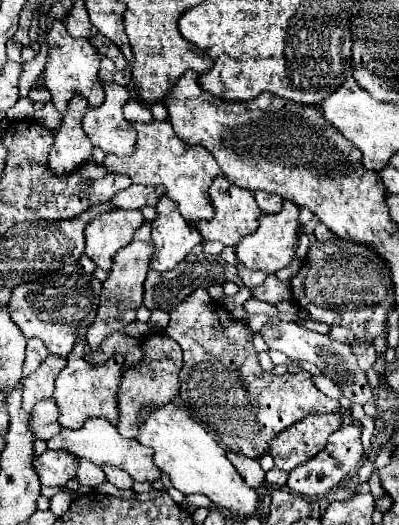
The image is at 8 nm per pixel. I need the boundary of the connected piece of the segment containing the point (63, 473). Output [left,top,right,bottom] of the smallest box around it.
[34,449,80,487]

